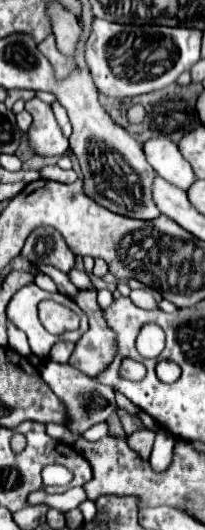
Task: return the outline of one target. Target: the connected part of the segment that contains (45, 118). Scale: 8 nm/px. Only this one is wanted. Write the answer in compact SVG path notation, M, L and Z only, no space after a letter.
M38 97L26 101L26 111L32 115L28 129L28 149L40 157L60 157L68 151L68 139L62 135L60 125L48 103Z

